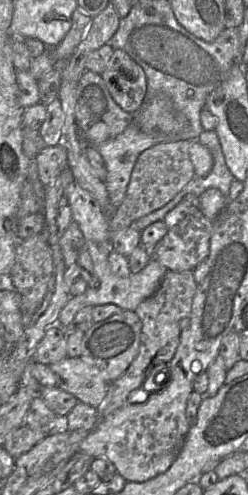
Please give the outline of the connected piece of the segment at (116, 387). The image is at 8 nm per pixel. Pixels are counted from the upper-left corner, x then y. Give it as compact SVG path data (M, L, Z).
M193 270L167 271L154 294L134 310L142 322L139 352L127 370L110 383L105 398L97 408L98 422L124 407L130 398L142 392L145 382L151 383L153 378L163 373L163 368L171 361L179 345L182 320L190 319L197 286Z

